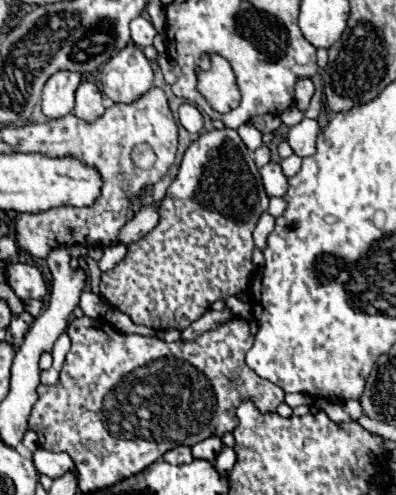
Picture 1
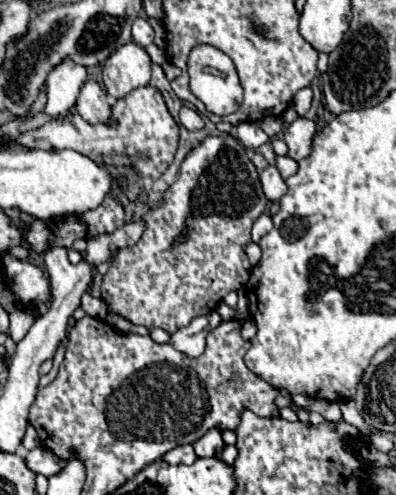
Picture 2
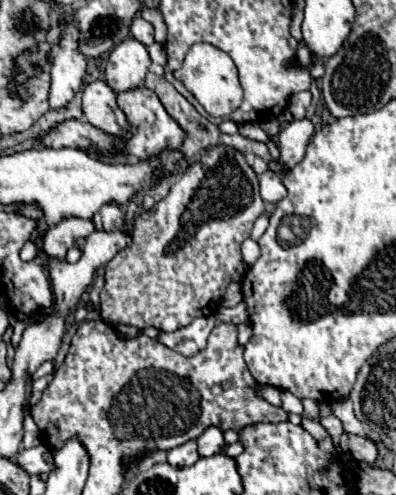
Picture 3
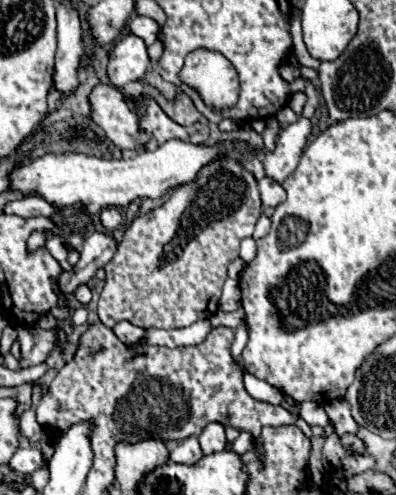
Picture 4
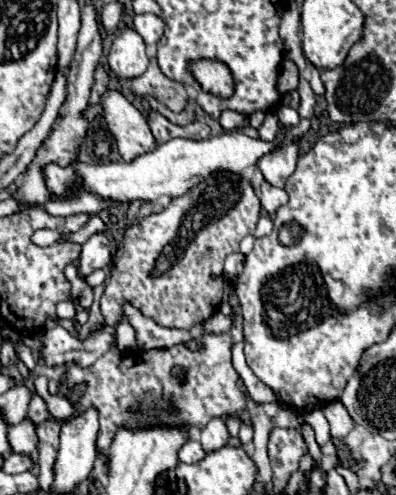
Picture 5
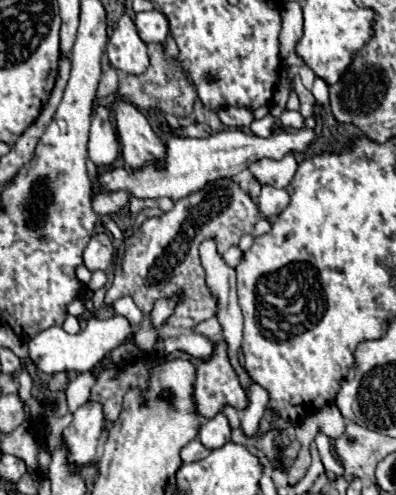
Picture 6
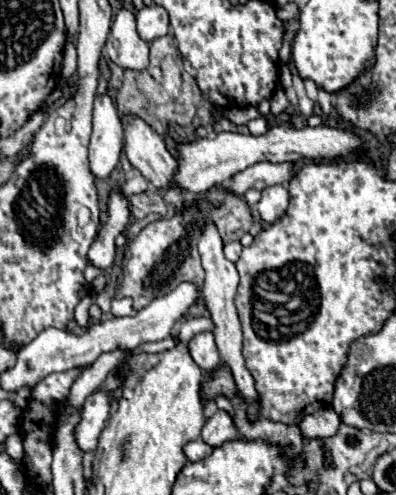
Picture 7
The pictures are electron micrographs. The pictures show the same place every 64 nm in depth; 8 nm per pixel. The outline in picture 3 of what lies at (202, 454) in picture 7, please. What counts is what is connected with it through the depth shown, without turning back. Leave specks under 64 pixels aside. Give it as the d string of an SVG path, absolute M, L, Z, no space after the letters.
M194 440L168 450L168 462L172 466L192 466L198 458L200 458L200 454L196 450L196 442Z

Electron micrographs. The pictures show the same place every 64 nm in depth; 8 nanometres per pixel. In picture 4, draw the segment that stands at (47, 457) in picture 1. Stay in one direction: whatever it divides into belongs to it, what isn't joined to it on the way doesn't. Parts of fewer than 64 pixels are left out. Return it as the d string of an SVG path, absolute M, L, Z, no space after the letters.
M22 446L12 456L12 460L10 460L8 466L12 470L20 472L20 474L32 474L38 468L44 468L46 462L44 462L44 456L42 456L40 448L36 448L36 446Z

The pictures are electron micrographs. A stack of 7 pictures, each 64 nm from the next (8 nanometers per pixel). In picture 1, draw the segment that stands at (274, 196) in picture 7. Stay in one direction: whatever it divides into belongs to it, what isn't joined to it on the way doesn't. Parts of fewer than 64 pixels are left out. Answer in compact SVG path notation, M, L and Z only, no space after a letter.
M268 162L262 170L262 182L264 182L264 188L268 192L268 196L284 196L286 190L288 190L288 178L284 176L280 164L276 162Z

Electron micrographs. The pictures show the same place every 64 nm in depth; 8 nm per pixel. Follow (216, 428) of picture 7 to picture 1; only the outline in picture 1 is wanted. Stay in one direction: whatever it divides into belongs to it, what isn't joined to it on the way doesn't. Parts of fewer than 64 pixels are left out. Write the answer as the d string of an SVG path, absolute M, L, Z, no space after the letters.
M210 436L208 440L202 440L200 444L192 446L192 456L200 458L200 460L214 462L220 450L222 450L222 440L218 436Z

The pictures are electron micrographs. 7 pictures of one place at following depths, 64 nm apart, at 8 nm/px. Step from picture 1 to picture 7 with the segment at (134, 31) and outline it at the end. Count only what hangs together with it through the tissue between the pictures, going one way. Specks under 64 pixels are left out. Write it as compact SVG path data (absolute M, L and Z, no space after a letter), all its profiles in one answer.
M156 4L138 10L136 24L138 24L140 38L146 40L146 42L162 38L170 30L170 26L168 26L168 12L164 8L156 6Z

